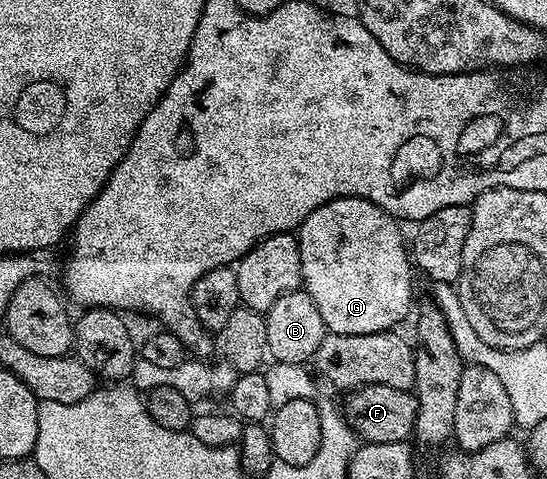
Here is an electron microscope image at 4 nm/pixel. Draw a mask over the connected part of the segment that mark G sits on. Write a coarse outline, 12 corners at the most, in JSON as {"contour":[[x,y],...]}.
{"contour":[[366,198],[301,222],[302,288],[328,332],[413,311],[401,225]]}

